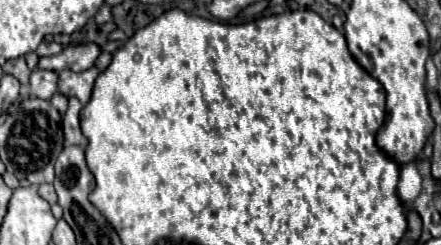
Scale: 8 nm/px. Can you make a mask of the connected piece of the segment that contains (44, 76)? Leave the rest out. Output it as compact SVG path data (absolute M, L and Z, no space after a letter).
M35 68L31 72L31 94L43 100L49 100L57 92L57 72Z

